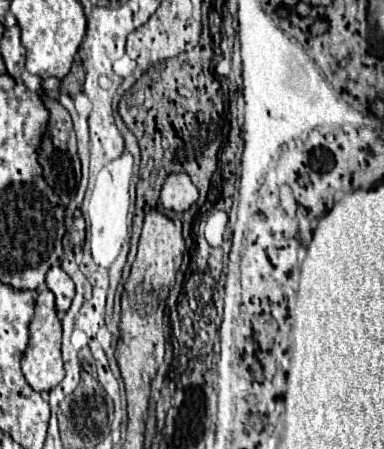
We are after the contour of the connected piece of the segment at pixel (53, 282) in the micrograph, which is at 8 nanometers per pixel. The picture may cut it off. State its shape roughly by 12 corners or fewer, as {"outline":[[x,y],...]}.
{"outline":[[59,266],[47,272],[47,288],[55,294],[55,310],[65,314],[75,284]]}

